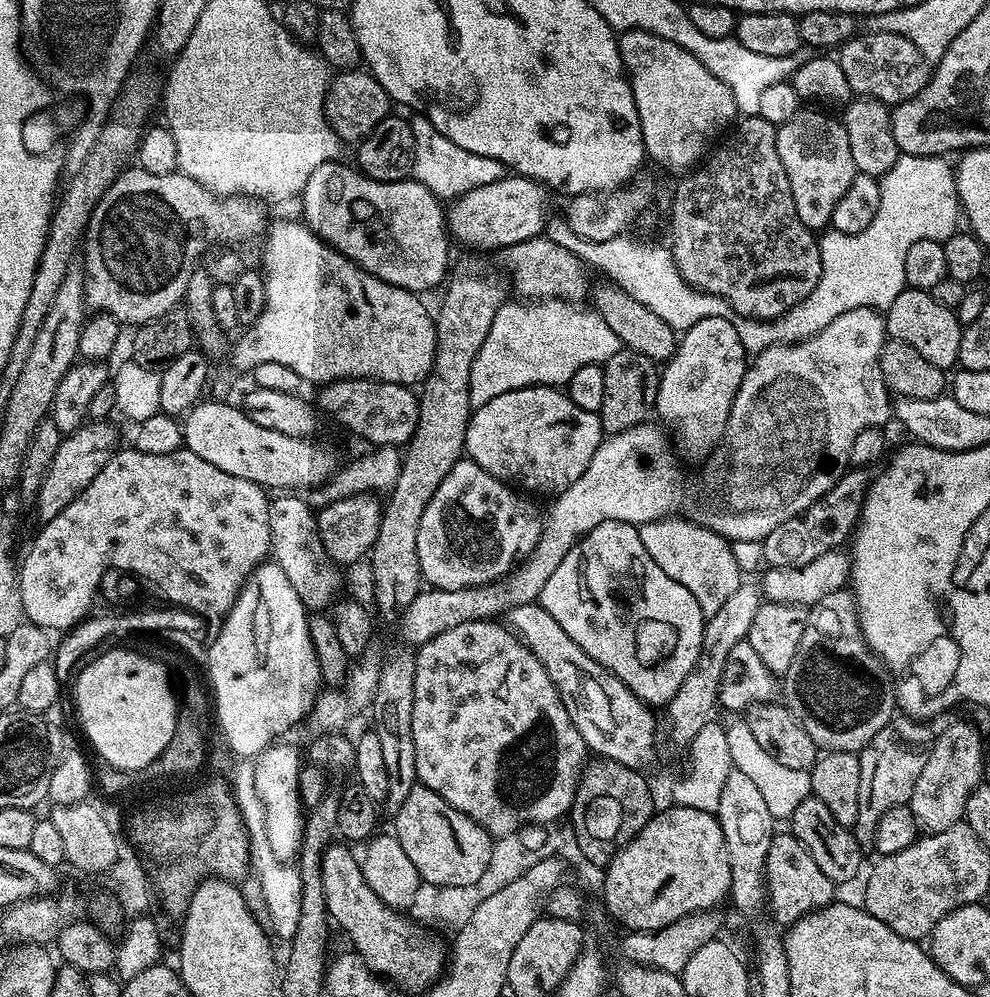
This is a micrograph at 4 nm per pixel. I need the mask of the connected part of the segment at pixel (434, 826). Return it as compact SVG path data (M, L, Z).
M416 783L414 790L394 813L396 828L394 834L402 842L414 870L418 870L421 881L434 886L470 886L476 884L490 863L494 854L494 838L481 824L474 822L462 810L454 810L434 790L422 783Z

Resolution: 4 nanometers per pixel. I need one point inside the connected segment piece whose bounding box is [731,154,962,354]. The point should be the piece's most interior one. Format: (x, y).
(919, 200)

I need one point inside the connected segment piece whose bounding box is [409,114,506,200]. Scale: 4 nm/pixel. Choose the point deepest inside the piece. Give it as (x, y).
(447, 170)

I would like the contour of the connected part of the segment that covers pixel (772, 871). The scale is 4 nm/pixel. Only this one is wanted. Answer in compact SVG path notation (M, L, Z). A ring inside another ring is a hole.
M784 830L784 833L775 833L766 854L766 866L764 867L764 883L766 885L766 900L772 904L772 912L781 926L794 923L802 918L813 908L825 908L833 903L834 885L818 866L814 866L814 858L806 850L804 844L798 842L795 835Z

